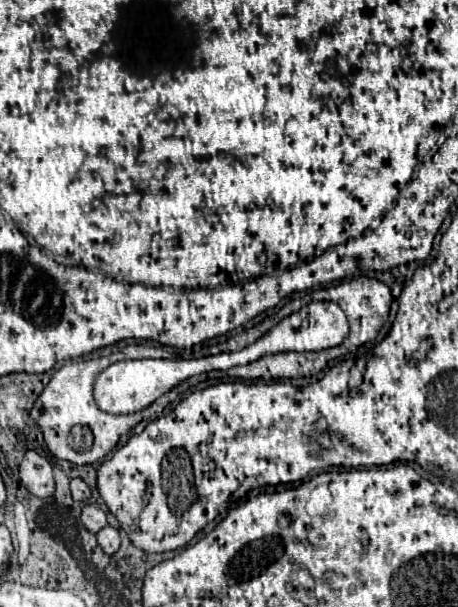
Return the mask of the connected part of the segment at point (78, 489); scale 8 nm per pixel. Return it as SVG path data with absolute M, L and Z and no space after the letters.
M73 479L71 481L71 495L75 501L87 501L91 497L91 489L83 479Z

